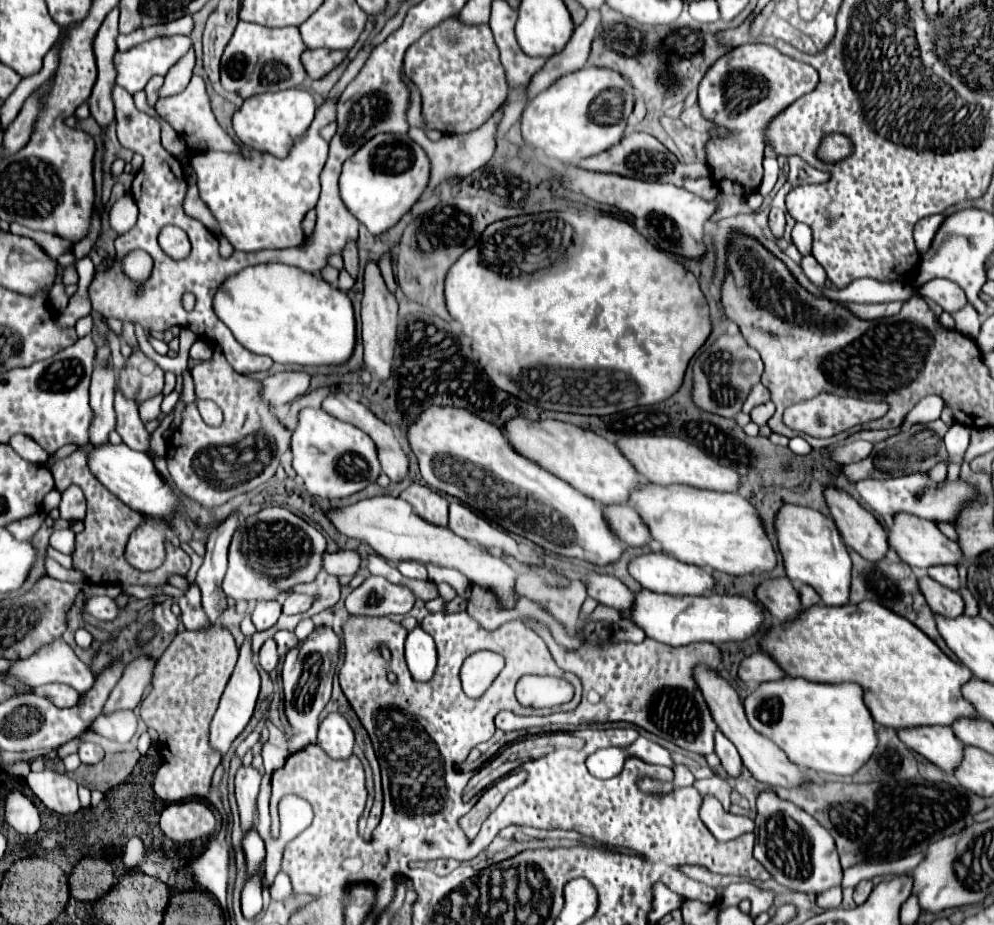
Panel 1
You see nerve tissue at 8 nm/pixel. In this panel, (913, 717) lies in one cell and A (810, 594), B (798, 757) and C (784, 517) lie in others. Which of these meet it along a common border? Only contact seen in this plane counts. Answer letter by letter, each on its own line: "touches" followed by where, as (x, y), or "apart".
A: touches (813, 606)
B: touches (838, 683)
C: touches (833, 606)

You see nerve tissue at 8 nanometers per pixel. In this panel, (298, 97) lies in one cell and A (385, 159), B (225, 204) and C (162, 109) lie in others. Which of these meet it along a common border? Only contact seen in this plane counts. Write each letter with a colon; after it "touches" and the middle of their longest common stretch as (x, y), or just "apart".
A: apart
B: touches (292, 141)
C: touches (238, 141)

